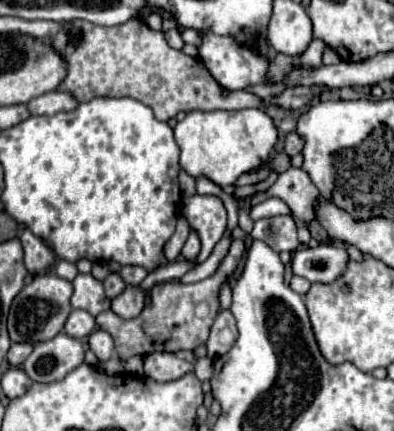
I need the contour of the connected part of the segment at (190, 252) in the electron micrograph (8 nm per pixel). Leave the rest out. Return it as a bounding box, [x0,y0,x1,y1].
[182,231,200,259]

